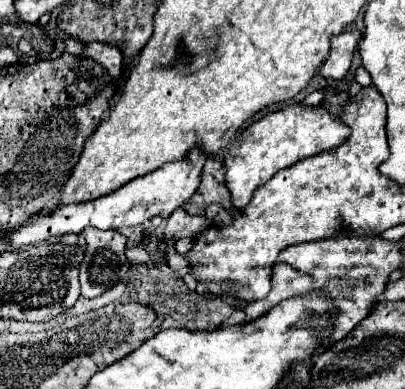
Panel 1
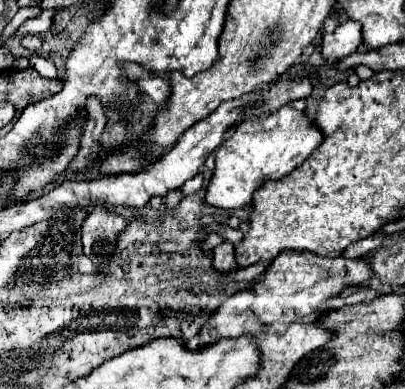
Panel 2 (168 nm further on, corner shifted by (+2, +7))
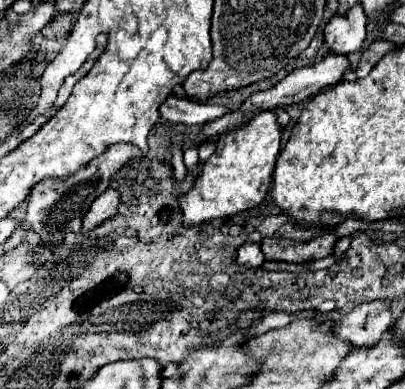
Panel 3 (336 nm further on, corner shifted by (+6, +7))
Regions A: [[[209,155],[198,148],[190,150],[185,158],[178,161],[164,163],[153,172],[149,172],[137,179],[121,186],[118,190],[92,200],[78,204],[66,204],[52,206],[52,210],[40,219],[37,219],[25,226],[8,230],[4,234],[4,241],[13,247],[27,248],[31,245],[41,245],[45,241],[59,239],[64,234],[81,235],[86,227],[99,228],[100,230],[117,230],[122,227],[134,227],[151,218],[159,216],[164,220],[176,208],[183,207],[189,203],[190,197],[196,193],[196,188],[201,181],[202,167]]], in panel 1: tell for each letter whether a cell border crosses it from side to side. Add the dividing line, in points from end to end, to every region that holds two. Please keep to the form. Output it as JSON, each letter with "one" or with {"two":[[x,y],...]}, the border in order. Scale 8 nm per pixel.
{"A":"one"}

